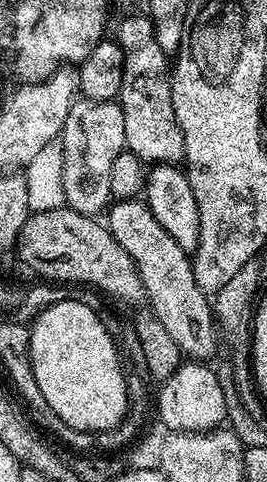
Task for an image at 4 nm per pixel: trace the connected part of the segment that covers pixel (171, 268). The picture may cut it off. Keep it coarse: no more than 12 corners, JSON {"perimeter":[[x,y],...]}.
{"perimeter":[[140,199],[105,222],[137,264],[152,313],[190,361],[219,346],[188,251]]}

